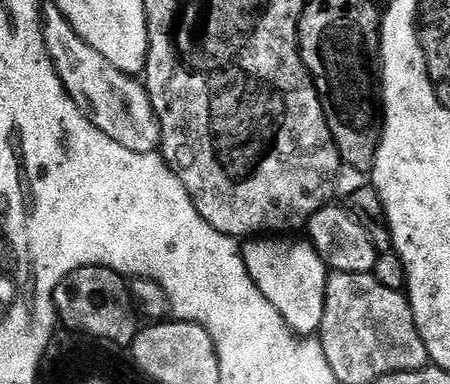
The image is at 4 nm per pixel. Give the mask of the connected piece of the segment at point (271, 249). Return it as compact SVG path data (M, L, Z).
M250 238L241 245L240 251L244 258L244 266L248 266L248 274L252 282L280 310L284 322L290 329L302 338L310 338L321 329L324 318L324 306L326 305L326 277L328 269L320 254L310 243L309 239L294 240L298 238Z

